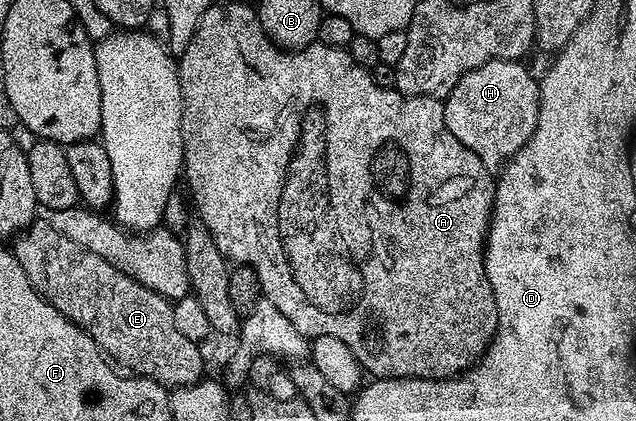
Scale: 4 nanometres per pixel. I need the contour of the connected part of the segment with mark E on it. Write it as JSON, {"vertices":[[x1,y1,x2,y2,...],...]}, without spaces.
{"vertices":[[40,219,33,220,29,228,19,233,16,242,16,261,18,266,22,266,22,270,26,270,26,278,30,278,34,290,38,290,41,298,50,302,54,310,58,310,70,322,78,325,99,346,109,361,115,362,129,373,163,384,169,390,187,384,197,384,205,375,204,356,200,353,201,345,190,342,190,338,185,338,174,327,172,304,164,297,128,277,122,270,116,269,97,254,78,246,66,238,65,234,60,234,53,226]]}

